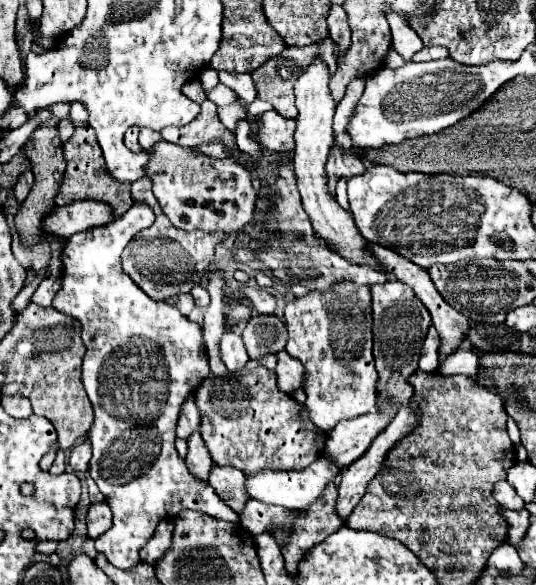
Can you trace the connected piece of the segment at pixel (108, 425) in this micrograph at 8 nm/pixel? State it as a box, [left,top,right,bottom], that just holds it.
[53,206,239,568]

